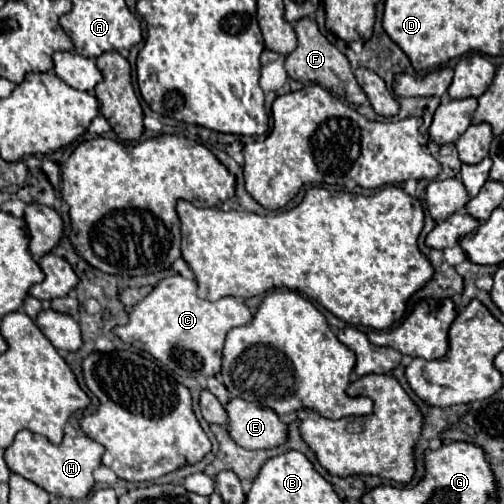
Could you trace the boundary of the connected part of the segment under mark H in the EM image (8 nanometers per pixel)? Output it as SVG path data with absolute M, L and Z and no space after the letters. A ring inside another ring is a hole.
M70 423L60 445L52 445L44 435L36 435L32 431L20 431L14 443L4 451L4 459L10 471L22 475L24 479L40 485L50 495L68 497L68 499L84 499L94 487L92 473L102 465L104 447L90 437L81 437L81 431Z

